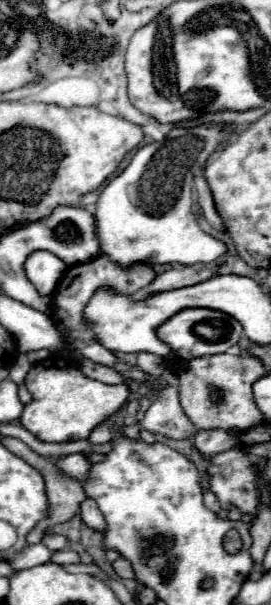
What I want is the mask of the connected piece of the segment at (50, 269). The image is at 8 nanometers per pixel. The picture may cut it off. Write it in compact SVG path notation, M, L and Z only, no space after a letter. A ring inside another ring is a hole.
M35 251L25 261L27 279L41 295L53 295L67 265L49 251Z

